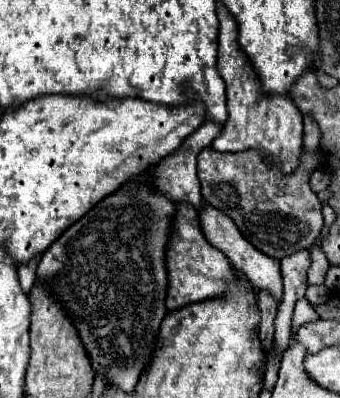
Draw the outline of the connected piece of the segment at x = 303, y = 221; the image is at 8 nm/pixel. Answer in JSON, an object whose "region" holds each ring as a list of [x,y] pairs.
{"region":[[[204,148],[198,154],[202,198],[230,216],[252,246],[266,256],[282,260],[298,250],[310,248],[324,226],[322,204],[310,188],[310,174],[322,164],[322,158],[322,152],[302,150],[298,168],[292,174],[284,174],[258,150],[220,154],[214,148]]]}

